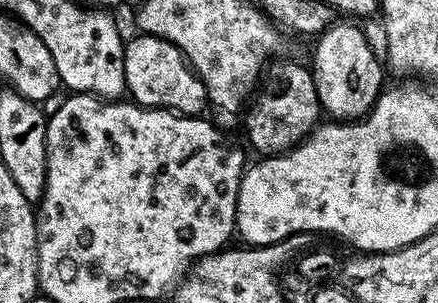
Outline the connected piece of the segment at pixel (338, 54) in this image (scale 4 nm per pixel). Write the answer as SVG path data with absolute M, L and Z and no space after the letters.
M336 21L315 40L316 52L312 55L310 70L323 114L332 121L363 119L386 87L385 64L381 56L379 59L372 52L367 37L355 25L352 21Z

